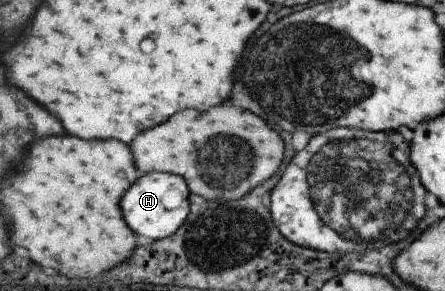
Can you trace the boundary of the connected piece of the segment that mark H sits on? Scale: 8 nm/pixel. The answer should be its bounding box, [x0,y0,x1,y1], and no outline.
[120,172,190,240]

